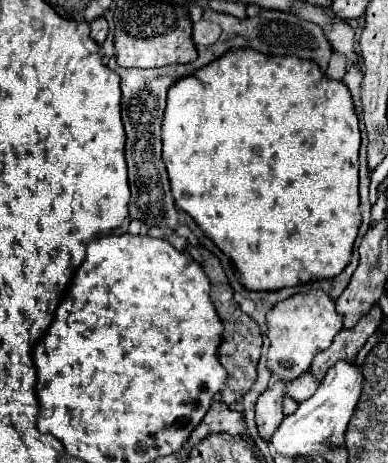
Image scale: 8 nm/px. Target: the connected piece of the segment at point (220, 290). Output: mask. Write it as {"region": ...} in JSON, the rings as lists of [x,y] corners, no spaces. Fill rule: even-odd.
{"region":[[[213,284],[213,304],[217,308],[217,314],[221,316],[223,324],[225,324],[225,332],[223,332],[223,342],[219,346],[219,360],[225,366],[225,370],[229,372],[229,380],[221,392],[221,400],[229,406],[233,402],[239,402],[255,384],[257,380],[257,364],[259,364],[259,356],[261,356],[261,328],[259,324],[247,316],[245,312],[241,312],[239,304],[233,300],[231,294],[231,286],[229,284]]]}

